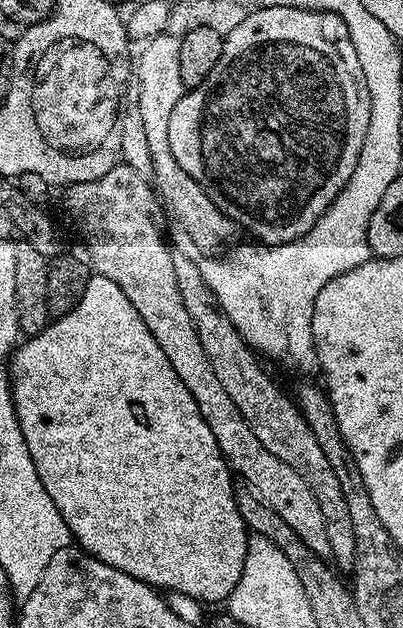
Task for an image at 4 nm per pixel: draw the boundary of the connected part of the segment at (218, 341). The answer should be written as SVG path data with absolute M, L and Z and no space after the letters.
M177 254L174 269L182 305L186 305L190 321L194 321L198 341L202 341L202 349L206 349L206 357L210 357L210 367L217 374L218 381L222 381L230 401L238 405L238 413L246 417L246 425L254 429L254 437L258 437L258 441L262 441L262 445L266 445L266 449L270 449L278 461L290 465L290 469L294 469L294 473L298 473L298 477L310 485L310 493L314 493L318 506L322 508L322 521L326 521L326 541L330 541L331 562L341 572L351 572L356 566L354 521L350 521L350 512L346 509L342 484L338 482L334 469L330 469L330 461L326 459L326 453L322 453L322 445L318 445L314 433L310 433L306 417L289 396L288 399L284 396L283 389L260 368L261 360L257 352L245 343L244 336L238 333L231 319L222 313L202 273L198 273L198 265L194 265L194 261L186 256Z

